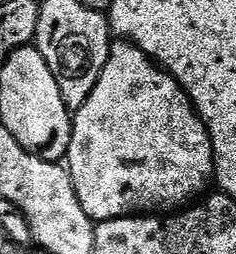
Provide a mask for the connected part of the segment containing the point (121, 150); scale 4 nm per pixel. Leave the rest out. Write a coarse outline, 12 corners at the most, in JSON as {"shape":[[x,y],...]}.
{"shape":[[118,39],[72,117],[94,222],[169,214],[214,183],[177,79]]}

